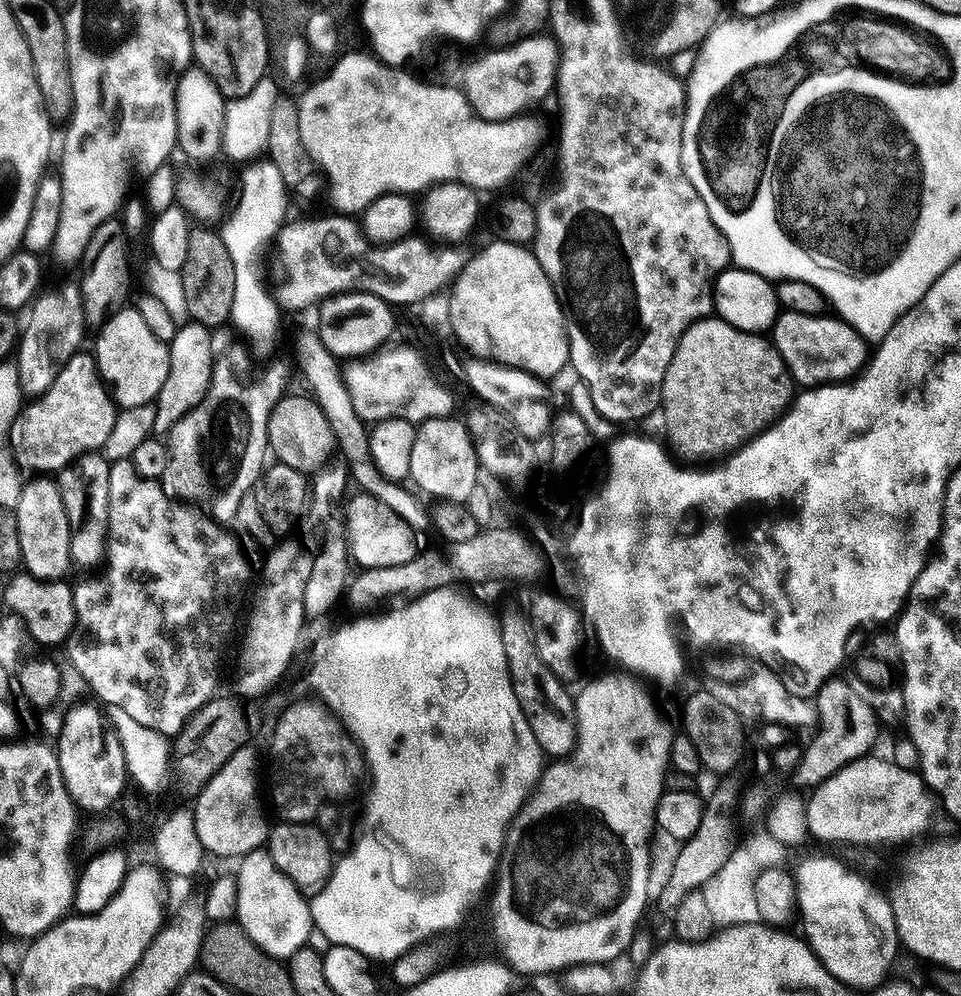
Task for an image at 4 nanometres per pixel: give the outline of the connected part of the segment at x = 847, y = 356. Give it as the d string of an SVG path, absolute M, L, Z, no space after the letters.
M781 311L770 329L770 339L793 381L800 386L847 382L853 379L870 359L869 341L861 338L846 321L832 314L811 316Z

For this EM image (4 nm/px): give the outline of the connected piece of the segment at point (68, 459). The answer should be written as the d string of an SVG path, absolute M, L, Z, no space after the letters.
M81 350L60 368L60 373L42 396L25 403L12 423L10 442L36 474L56 474L86 452L103 449L114 427L118 405L100 379L95 355Z

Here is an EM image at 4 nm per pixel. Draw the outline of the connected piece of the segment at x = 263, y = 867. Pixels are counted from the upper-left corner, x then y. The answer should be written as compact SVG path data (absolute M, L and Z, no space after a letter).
M256 849L239 859L235 871L238 886L237 922L250 939L271 958L286 960L307 945L314 932L307 897L276 866L267 849Z

